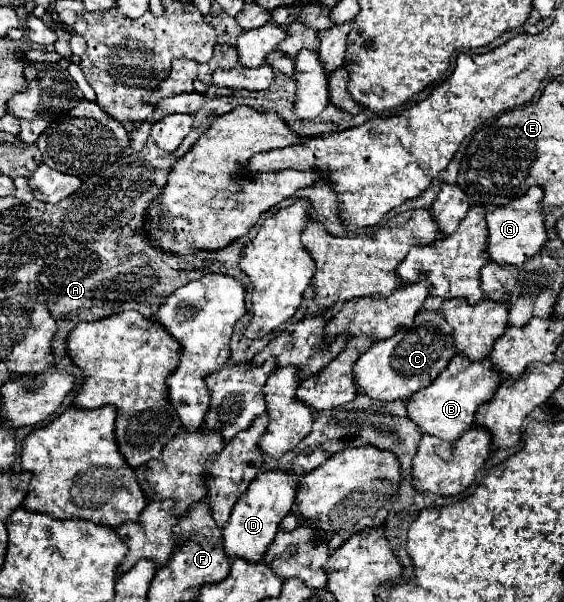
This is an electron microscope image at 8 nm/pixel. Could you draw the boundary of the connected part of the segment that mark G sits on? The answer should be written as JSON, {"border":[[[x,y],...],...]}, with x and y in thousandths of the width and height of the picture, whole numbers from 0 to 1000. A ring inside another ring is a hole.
{"border":[[[943,309],[929,326],[908,332],[897,342],[879,346],[876,352],[865,352],[865,422],[883,439],[911,439],[922,442],[936,429],[943,429],[957,412],[965,412],[972,392],[968,392],[968,359],[961,346],[965,319],[957,309]]]}

